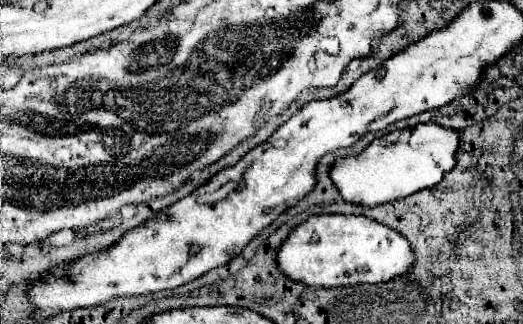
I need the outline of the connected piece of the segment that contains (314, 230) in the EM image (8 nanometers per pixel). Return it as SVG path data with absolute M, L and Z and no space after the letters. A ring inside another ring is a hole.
M312 216L296 226L278 250L280 270L308 286L356 286L380 284L410 274L414 266L414 250L410 242L396 230L368 216Z

